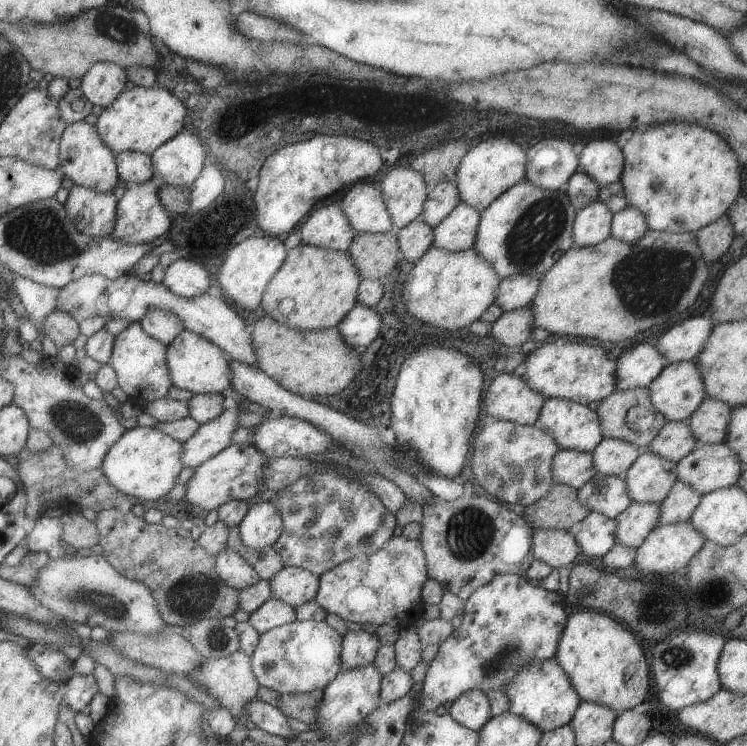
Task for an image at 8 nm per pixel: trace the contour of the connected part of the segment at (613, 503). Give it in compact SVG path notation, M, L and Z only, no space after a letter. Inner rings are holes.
M596 473L582 488L578 489L579 501L585 504L590 512L600 513L609 519L615 519L621 512L624 512L630 504L632 499L629 497L627 491L627 484L625 479L615 476L604 476Z

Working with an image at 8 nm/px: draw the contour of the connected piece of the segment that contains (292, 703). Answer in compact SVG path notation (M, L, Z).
M315 690L306 694L284 693L280 695L277 708L287 718L298 719L312 725L317 715L317 708L322 700L324 691Z

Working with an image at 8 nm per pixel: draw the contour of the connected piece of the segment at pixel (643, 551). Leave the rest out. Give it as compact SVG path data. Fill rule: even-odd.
M690 520L669 525L659 524L637 548L634 566L636 566L636 570L640 570L646 576L672 574L672 572L688 566L692 557L705 545L705 541L704 535L694 528Z

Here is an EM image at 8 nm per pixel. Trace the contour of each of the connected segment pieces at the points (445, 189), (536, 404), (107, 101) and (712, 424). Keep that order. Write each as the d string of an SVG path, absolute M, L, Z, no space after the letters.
M444 181L438 183L428 193L428 198L421 212L421 219L432 228L438 226L460 203L459 190L454 183Z
M496 372L486 394L488 415L519 425L535 425L545 396L532 390L525 379L515 373Z
M110 61L93 64L81 78L81 91L93 104L109 107L126 88L127 70Z
M704 398L687 420L699 444L724 443L728 432L731 408L722 401Z

